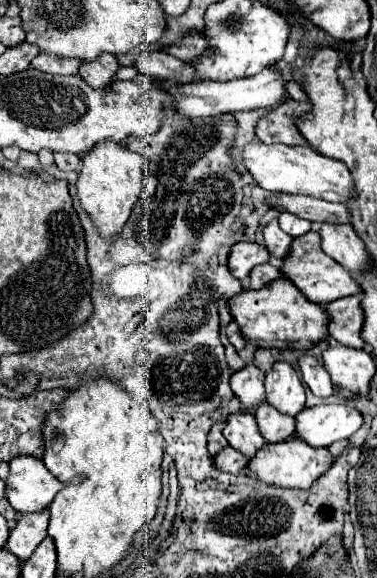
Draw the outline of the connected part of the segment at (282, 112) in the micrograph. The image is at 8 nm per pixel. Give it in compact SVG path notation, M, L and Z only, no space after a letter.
M287 99L257 121L255 135L263 143L281 141L287 145L303 145L307 141L303 141L303 137L299 137L299 131L295 129L295 117L301 117L301 113L305 113L305 111L311 111L309 101Z

